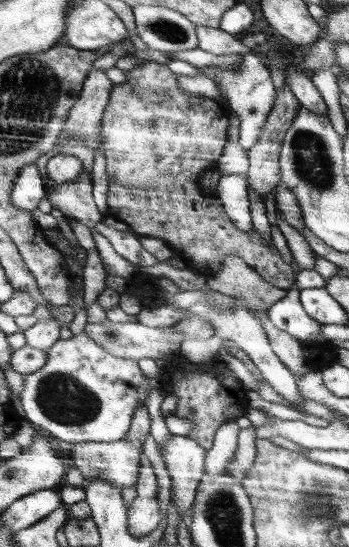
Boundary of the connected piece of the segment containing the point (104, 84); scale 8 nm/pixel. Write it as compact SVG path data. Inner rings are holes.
M93 70L87 77L83 93L71 109L66 127L60 140L68 139L70 133L82 137L95 151L99 149L99 133L104 131L104 117L111 99L114 83L107 77L107 71Z

